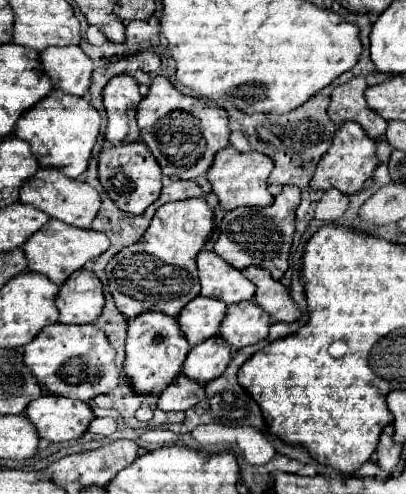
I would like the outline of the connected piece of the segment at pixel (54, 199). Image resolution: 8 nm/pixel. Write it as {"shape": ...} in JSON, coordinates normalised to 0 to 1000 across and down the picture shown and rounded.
{"shape":[[[99,340],[79,360],[69,360],[49,377],[49,409],[79,413],[84,421],[103,425],[123,441],[138,441],[148,449],[163,449],[163,453],[192,457],[192,462],[222,462],[222,453],[246,421],[246,397],[222,372],[167,360],[153,348],[123,344],[123,340],[108,340],[108,344]]]}

